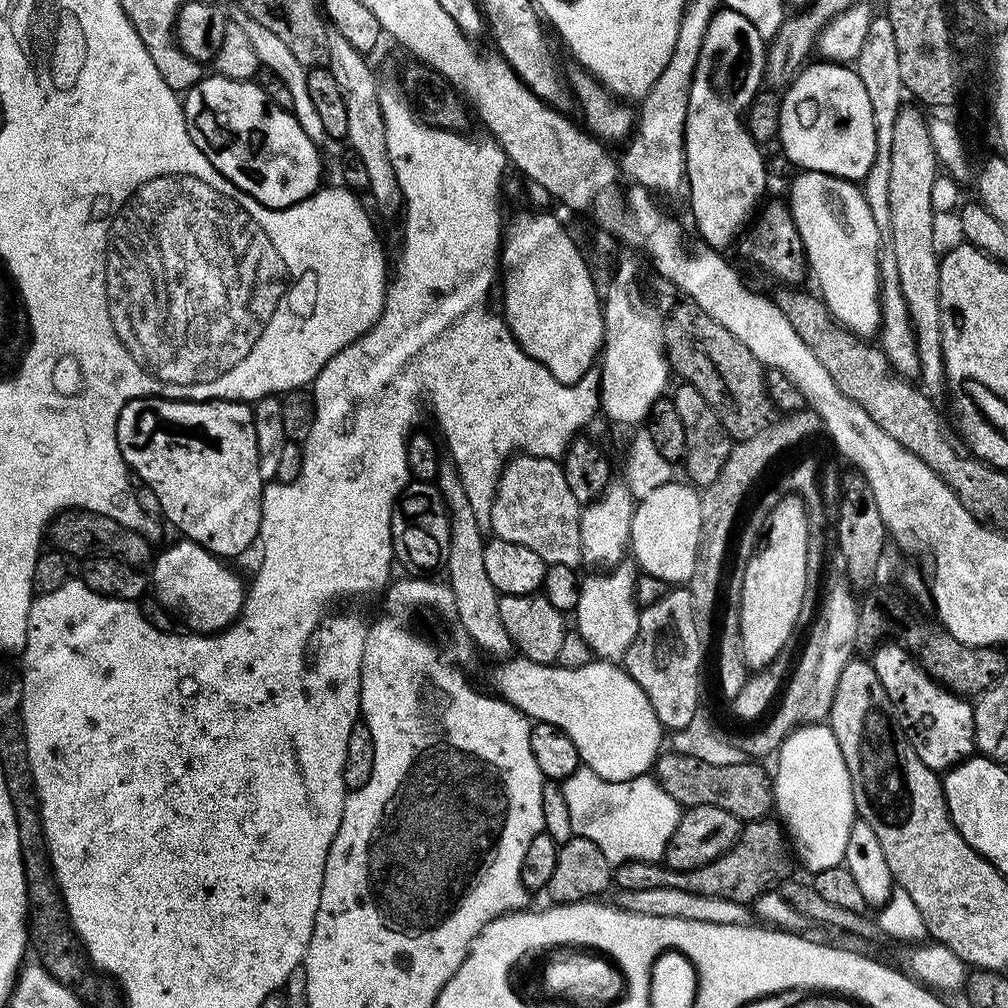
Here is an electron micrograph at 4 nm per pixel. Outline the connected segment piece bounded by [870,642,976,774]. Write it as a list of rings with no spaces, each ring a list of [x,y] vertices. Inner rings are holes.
[[[899,642],[884,643],[870,656],[870,662],[882,682],[882,690],[886,690],[896,712],[896,721],[914,746],[918,758],[922,758],[931,772],[943,774],[976,752],[973,701],[939,684]]]

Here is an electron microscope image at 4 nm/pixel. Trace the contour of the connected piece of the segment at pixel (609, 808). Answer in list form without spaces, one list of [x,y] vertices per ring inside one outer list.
[[[580,767],[562,781],[566,802],[572,806],[572,830],[590,838],[614,866],[641,860],[644,864],[663,861],[664,852],[678,830],[682,805],[658,783],[655,775],[636,776],[626,782],[610,782],[594,770]]]

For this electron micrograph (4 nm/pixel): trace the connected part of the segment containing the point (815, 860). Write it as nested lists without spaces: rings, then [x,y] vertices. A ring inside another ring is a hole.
[[[824,722],[799,726],[784,740],[776,762],[772,776],[774,808],[797,857],[803,858],[812,874],[843,863],[856,807],[849,770],[832,728]]]

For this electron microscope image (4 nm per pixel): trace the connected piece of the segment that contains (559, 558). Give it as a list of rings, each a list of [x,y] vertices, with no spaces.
[[[516,454],[505,464],[496,487],[491,510],[491,531],[498,539],[534,550],[547,565],[561,564],[575,569],[581,563],[581,511],[582,506],[574,494],[570,494],[566,474],[557,461]]]

